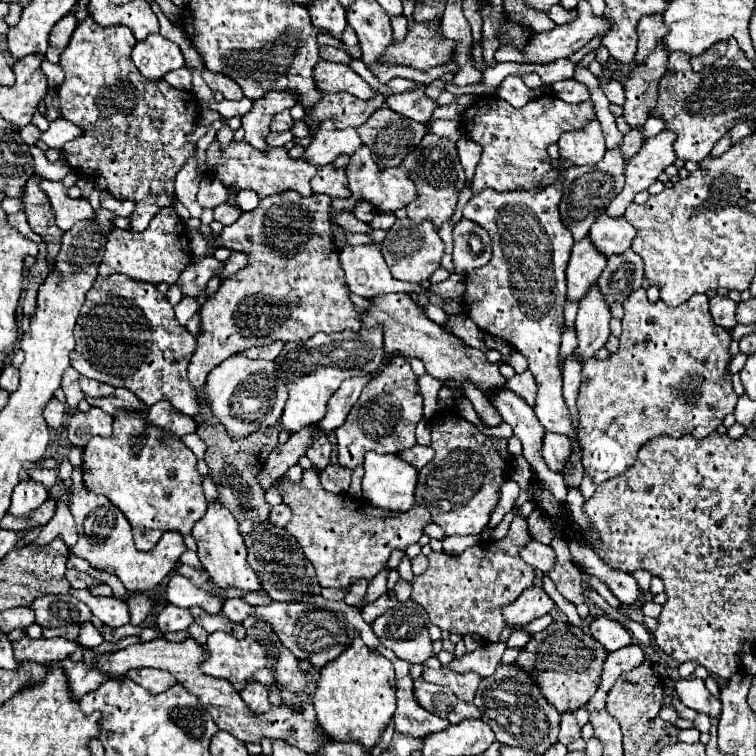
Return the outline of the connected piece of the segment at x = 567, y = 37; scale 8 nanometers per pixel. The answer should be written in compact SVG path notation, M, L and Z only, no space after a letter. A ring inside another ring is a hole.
M581 1L579 3L579 17L573 21L573 23L567 23L567 25L559 25L555 27L553 31L543 31L543 33L533 33L527 43L523 45L523 49L517 49L515 45L507 43L507 45L501 45L495 53L495 59L497 61L517 61L517 63L551 63L555 59L561 59L561 57L569 57L573 55L577 49L585 47L595 35L605 35L609 23L603 19L603 17L595 17L593 11L591 11L591 5L587 1Z

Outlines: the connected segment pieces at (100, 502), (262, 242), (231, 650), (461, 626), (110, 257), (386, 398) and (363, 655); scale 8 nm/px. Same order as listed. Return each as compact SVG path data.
M74 468L71 479L73 485L69 489L69 509L75 517L75 523L79 523L79 527L77 527L79 541L77 541L77 545L71 547L73 555L87 559L93 567L113 569L131 595L149 591L155 585L159 585L177 567L179 555L185 551L183 537L175 531L167 531L163 535L163 539L159 539L155 549L151 549L147 553L137 551L133 545L131 525L121 515L121 511L107 497L95 495L85 487L81 469Z
M285 193L283 199L281 195L275 195L273 199L265 197L257 205L257 209L241 213L241 217L233 225L223 227L223 233L215 237L217 245L225 245L233 251L247 253L249 263L233 277L223 279L219 291L213 297L209 297L201 309L203 333L197 339L197 351L189 361L189 383L195 389L203 387L207 375L237 351L255 345L267 345L277 339L307 341L311 335L319 331L337 333L343 329L353 329L353 331L361 329L359 315L345 289L343 269L339 267L339 249L331 239L333 231L329 221L329 207L331 199L323 195L299 197L297 193Z
M251 615L241 625L247 633L243 639L227 639L227 633L209 635L205 643L205 659L201 661L199 669L211 677L227 679L235 687L235 691L243 691L247 683L255 681L265 685L267 689L277 687L277 691L287 689L291 693L303 693L307 689L307 675L301 671L299 659L287 647L283 647L271 623Z
M515 515L507 537L501 541L493 541L491 545L477 543L459 555L431 551L429 569L413 579L411 599L417 601L427 611L429 621L443 631L457 635L477 633L487 643L499 641L499 633L505 627L502 606L515 601L521 591L533 587L535 581L535 569L519 555L519 547L525 547L531 539L527 519Z
M163 207L163 211L159 211L159 215L151 221L151 225L139 235L131 235L129 231L123 231L117 227L109 231L105 255L103 255L103 261L99 263L99 275L123 273L131 279L145 281L151 285L157 285L157 283L171 285L179 279L181 271L189 263L191 263L191 251L189 251L187 227L173 207Z
M399 357L383 371L367 383L353 411L345 419L345 423L335 431L337 437L337 457L339 465L353 469L363 463L363 455L367 451L375 453L399 453L415 445L415 425L423 417L423 397L417 387L417 377L413 375L407 359Z
M355 637L347 651L321 667L317 689L313 693L313 707L321 729L331 739L359 741L365 753L371 753L395 713L393 663L387 657L367 649L367 645Z

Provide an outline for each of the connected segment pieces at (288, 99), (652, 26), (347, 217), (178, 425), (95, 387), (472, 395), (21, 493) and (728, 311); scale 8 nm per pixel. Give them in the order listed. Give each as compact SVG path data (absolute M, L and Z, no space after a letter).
M269 91L267 97L253 103L253 109L243 115L243 131L245 141L259 151L267 151L269 145L265 141L267 133L271 131L271 119L275 113L283 109L291 109L297 103L295 95L283 95L283 91Z
M647 15L639 21L637 33L639 33L639 45L637 45L637 55L635 55L635 65L643 65L645 59L653 53L655 45L663 35L667 35L667 25L663 23L661 15Z
M341 211L339 215L331 217L339 227L343 227L345 231L353 231L353 233L369 233L371 227L369 223L363 223L359 219L355 219L355 215L351 211Z
M155 403L151 407L151 411L147 413L147 423L159 427L163 433L171 435L171 437L183 437L187 433L195 431L195 421L183 413L179 413L175 407L171 407L169 403Z
M81 377L79 383L81 383L83 393L85 393L87 397L93 397L93 399L97 399L97 397L107 397L107 395L115 393L115 387L111 387L111 385L107 385L107 383L99 383L99 381L95 381L95 379Z
M465 381L463 385L465 385L463 389L467 389L467 391L465 391L465 393L467 393L467 399L473 403L473 407L475 407L475 411L477 411L477 415L481 417L483 423L487 423L489 427L497 427L499 423L503 423L501 415L495 411L493 403L487 401L485 393L479 391L479 387L475 387L473 383L467 383L467 381Z
M21 481L19 487L15 487L15 491L13 491L13 497L11 497L13 501L11 501L9 513L13 517L25 519L31 515L31 511L39 509L47 497L49 497L47 489L41 483Z
M715 295L711 301L709 301L709 309L711 309L711 315L713 315L713 321L725 329L733 329L737 325L735 321L735 309L737 309L737 303L731 301L729 297L719 297Z

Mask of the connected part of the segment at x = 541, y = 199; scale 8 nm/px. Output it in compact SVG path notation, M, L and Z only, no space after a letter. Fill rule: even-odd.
M561 181L547 185L543 191L511 191L511 193L497 193L497 191L481 191L479 195L471 197L463 207L463 217L481 225L489 237L493 247L493 257L487 265L471 271L465 277L467 285L467 307L465 313L475 321L481 331L497 335L513 345L527 361L529 371L533 373L539 391L535 403L535 415L543 423L547 431L563 433L571 437L573 443L573 457L583 461L583 447L575 435L573 417L569 407L563 399L563 379L561 379L561 363L559 363L559 343L563 333L563 305L565 305L565 269L573 249L571 231L559 219L559 201L561 201Z

